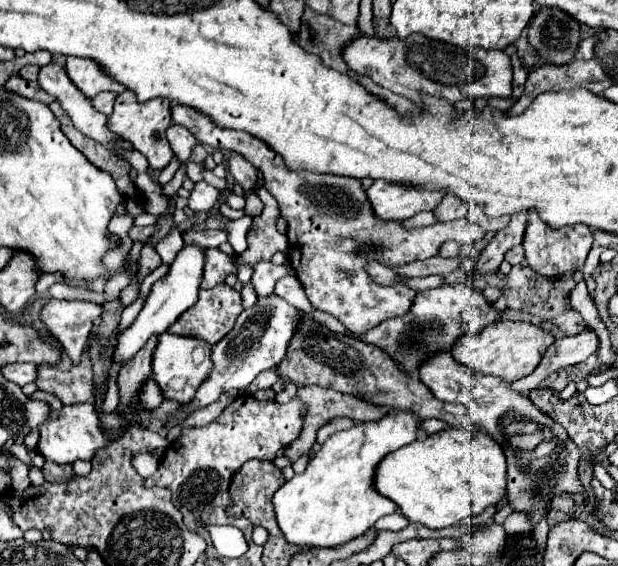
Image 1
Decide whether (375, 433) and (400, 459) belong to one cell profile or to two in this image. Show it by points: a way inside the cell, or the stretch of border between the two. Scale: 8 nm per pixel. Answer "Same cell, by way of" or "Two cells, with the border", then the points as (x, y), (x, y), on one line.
Two cells, with the border (397, 510), (397, 505), (393, 501), (381, 496), (375, 490), (373, 478), (375, 477), (376, 467), (388, 453), (409, 445), (420, 436)

